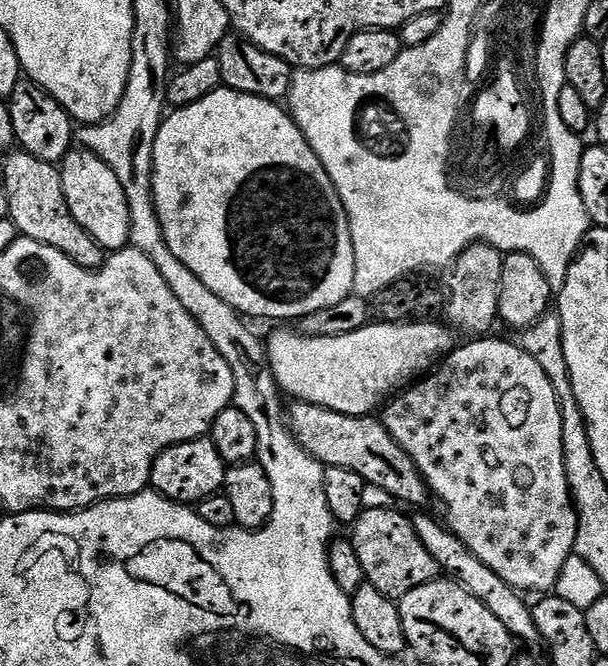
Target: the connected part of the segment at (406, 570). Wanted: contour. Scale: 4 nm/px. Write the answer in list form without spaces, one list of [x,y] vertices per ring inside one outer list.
[[[395,507],[365,508],[356,523],[351,525],[350,539],[358,559],[362,561],[366,583],[381,594],[386,594],[386,598],[398,602],[406,598],[410,590],[418,590],[418,586],[426,586],[437,579],[441,570],[426,546],[422,546],[411,519],[396,511]]]

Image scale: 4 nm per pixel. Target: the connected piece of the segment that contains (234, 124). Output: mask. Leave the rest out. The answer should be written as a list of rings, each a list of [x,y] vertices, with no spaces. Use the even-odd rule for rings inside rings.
[[[221,86],[218,91],[206,94],[206,98],[190,106],[169,111],[164,117],[164,123],[160,125],[158,138],[154,142],[152,193],[158,218],[162,222],[162,234],[166,234],[170,250],[174,250],[178,259],[186,266],[190,266],[190,270],[194,270],[194,274],[198,274],[198,278],[202,278],[202,282],[206,282],[206,286],[210,286],[210,290],[218,294],[218,298],[222,298],[245,317],[261,316],[264,320],[296,322],[306,314],[314,314],[314,310],[326,310],[326,306],[335,306],[337,302],[342,302],[347,296],[353,295],[356,259],[348,215],[334,190],[334,182],[330,182],[330,174],[326,174],[318,154],[314,154],[295,120],[280,107],[279,103]]]

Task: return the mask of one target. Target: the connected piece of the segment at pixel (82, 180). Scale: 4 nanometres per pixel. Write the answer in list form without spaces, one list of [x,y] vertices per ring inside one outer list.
[[[79,146],[73,147],[72,151],[66,153],[58,167],[62,178],[62,190],[66,194],[66,206],[70,206],[74,222],[78,222],[78,226],[82,226],[82,230],[86,230],[86,234],[90,234],[90,238],[94,238],[94,242],[98,242],[98,246],[102,246],[105,253],[120,252],[129,247],[130,206],[126,206],[126,190],[122,190],[122,182],[118,182],[114,170],[110,170],[110,166],[102,162],[102,158]]]

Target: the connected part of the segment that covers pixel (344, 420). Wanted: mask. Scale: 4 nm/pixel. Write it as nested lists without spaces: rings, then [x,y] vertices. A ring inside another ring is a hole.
[[[296,402],[287,409],[286,420],[298,443],[319,464],[354,470],[354,474],[362,474],[365,485],[386,490],[386,494],[390,494],[393,501],[399,503],[401,500],[404,504],[420,504],[424,499],[429,499],[428,483],[424,480],[424,475],[420,473],[418,466],[414,466],[410,454],[406,454],[406,450],[402,450],[402,446],[394,442],[383,419],[372,414],[347,416],[317,404]]]

